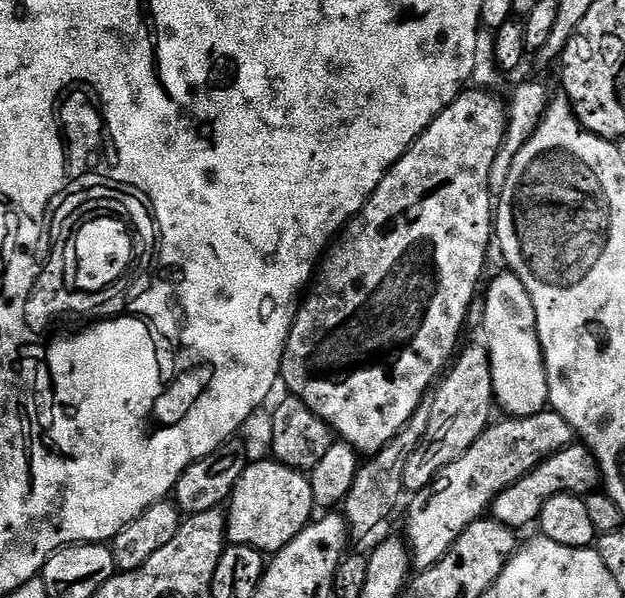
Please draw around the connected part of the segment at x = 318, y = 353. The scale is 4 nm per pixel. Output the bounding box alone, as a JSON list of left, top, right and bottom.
[280,90,508,457]

